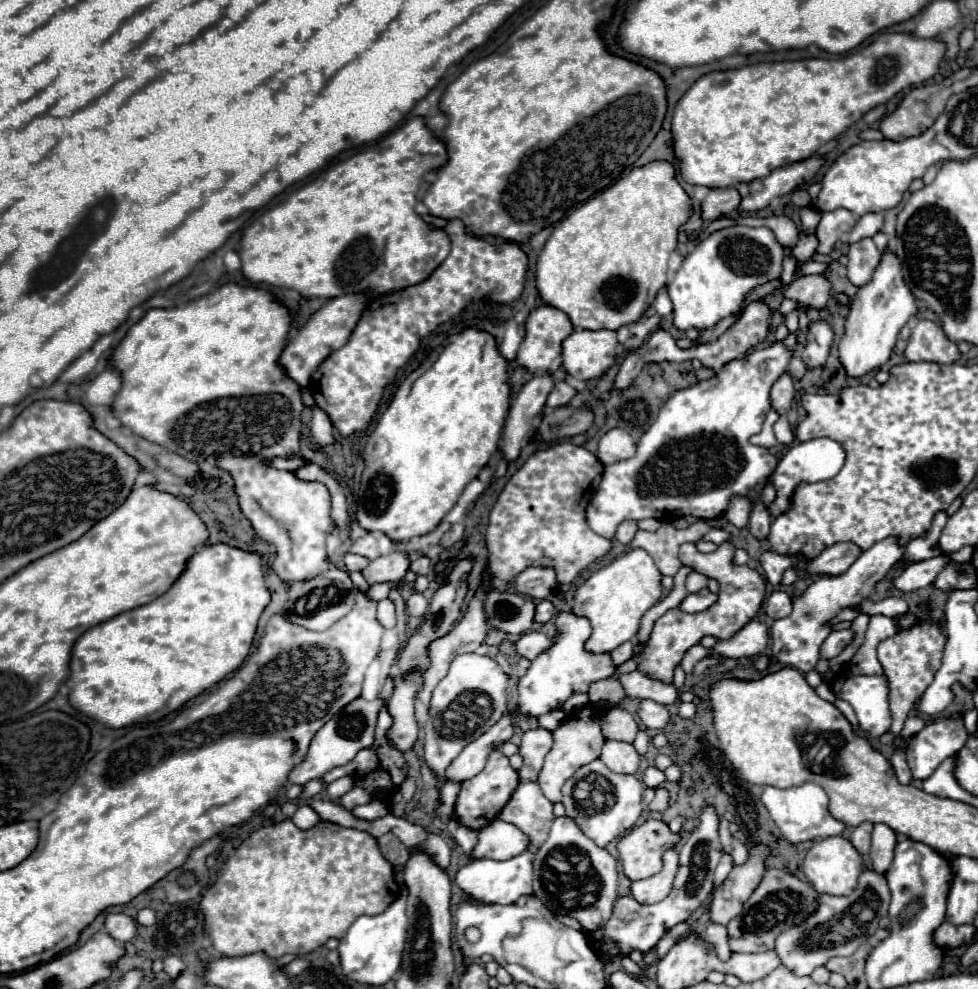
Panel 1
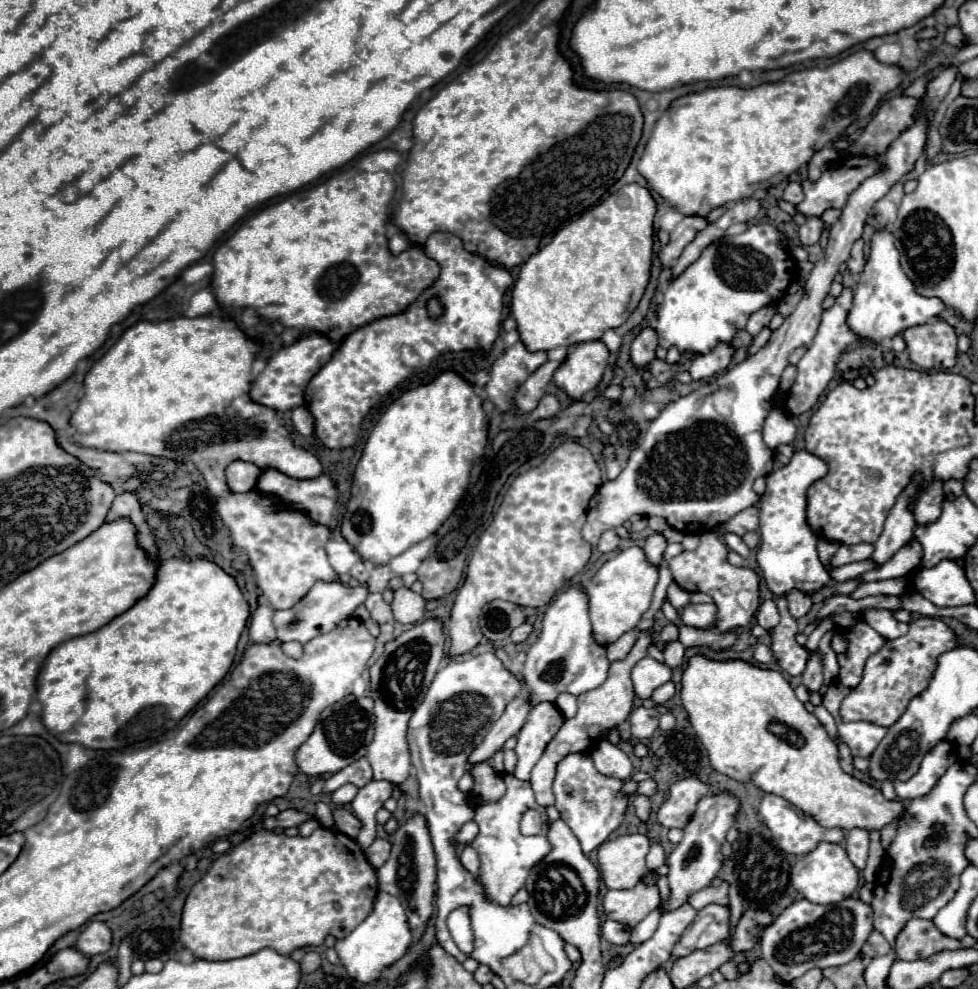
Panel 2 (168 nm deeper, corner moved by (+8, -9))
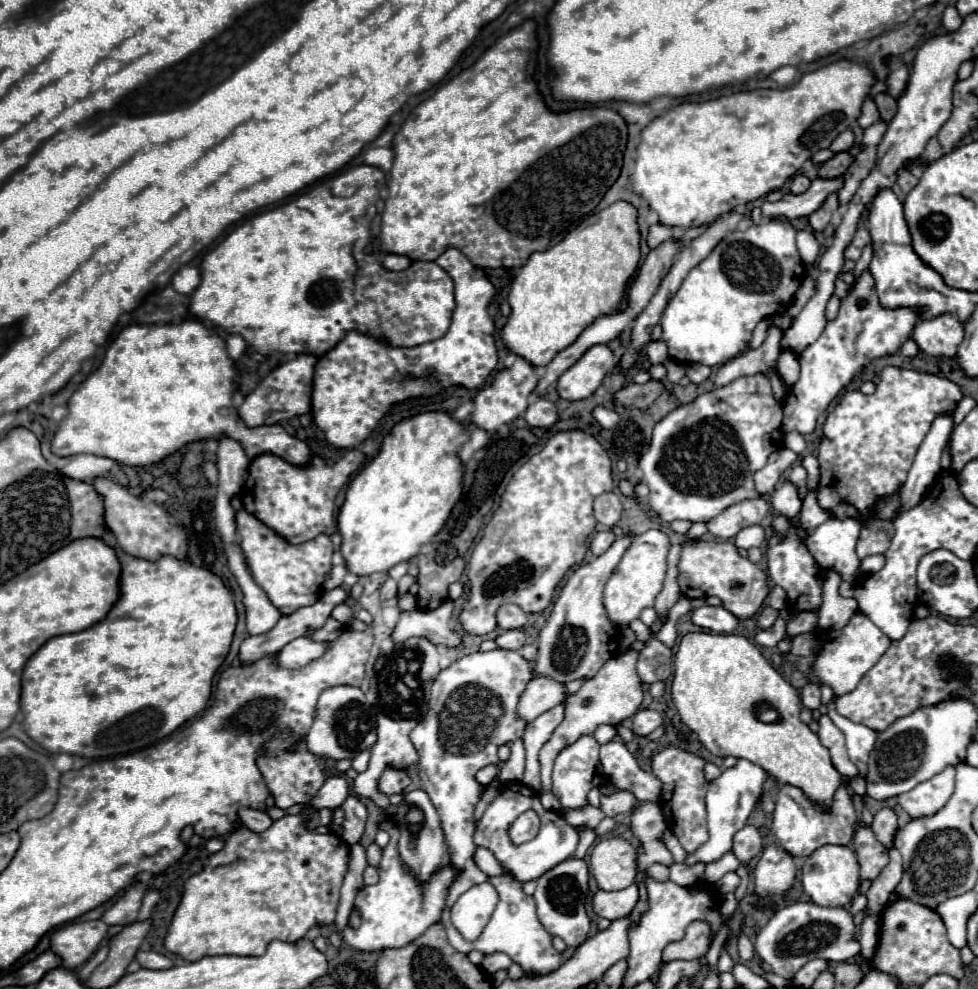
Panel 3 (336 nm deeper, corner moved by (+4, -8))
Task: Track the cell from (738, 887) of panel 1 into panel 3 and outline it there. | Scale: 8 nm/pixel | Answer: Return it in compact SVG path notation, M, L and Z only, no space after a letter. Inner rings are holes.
M697 920L691 922L687 926L687 934L683 940L679 942L671 942L665 950L663 950L663 962L671 962L671 960L695 960L707 954L709 946L711 946L711 924L705 920Z

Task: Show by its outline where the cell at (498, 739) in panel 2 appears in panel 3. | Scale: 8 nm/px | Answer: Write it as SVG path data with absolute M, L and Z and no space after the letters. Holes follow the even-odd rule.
M535 676L519 698L517 716L529 724L537 716L541 716L545 710L549 710L561 702L565 702L563 684L553 682L551 678L545 678L545 676Z

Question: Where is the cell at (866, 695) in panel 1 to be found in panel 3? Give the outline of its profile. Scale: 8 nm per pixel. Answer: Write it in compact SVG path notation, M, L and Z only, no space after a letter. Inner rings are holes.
M833 700L827 704L827 710L829 710L827 714L835 722L835 726L845 734L849 758L859 768L861 776L865 776L865 772L867 772L867 760L869 760L869 754L871 754L873 744L877 740L877 732L871 730L871 728L867 728L867 726L863 726L863 724L855 724L855 722L839 716L837 710L835 710L835 702Z

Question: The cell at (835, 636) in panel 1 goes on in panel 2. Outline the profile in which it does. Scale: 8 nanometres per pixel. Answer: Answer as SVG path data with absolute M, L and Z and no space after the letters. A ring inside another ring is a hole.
M811 653L811 659L807 661L807 669L801 675L801 685L809 691L809 693L817 693L823 685L823 667L821 667L821 655L819 653Z

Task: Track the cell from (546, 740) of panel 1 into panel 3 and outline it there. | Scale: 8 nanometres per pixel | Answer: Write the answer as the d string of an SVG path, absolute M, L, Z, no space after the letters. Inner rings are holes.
M557 704L551 710L543 712L537 720L529 722L525 728L523 744L525 744L525 752L527 752L527 766L525 766L523 784L533 788L533 790L541 788L541 782L539 782L539 750L551 738L553 730L563 722L563 718L565 718L565 706Z

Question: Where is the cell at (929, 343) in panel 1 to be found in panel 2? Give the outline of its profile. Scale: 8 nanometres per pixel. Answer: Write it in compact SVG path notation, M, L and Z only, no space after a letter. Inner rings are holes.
M933 321L903 331L913 363L923 369L951 369L957 359L957 335L947 321Z

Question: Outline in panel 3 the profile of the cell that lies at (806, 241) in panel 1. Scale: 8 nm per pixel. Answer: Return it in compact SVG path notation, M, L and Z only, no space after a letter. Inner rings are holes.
M831 194L831 196L825 200L825 204L823 204L817 212L813 212L813 214L809 216L811 228L813 228L815 232L823 232L825 226L831 222L831 216L833 216L833 212L837 210L837 206L839 206L837 194Z

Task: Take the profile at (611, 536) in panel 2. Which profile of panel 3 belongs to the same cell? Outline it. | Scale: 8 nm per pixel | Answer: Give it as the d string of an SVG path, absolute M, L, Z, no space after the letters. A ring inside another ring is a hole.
M613 530L597 532L595 538L591 540L591 552L593 552L593 556L601 556L601 554L603 554L615 540L617 540L617 536L613 534Z

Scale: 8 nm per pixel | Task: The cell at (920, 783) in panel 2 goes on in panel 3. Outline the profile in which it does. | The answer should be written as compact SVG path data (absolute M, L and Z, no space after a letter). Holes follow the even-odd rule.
M947 766L945 770L941 770L933 778L917 784L913 790L899 794L897 804L911 818L935 814L951 798L953 784L955 784L955 766Z

